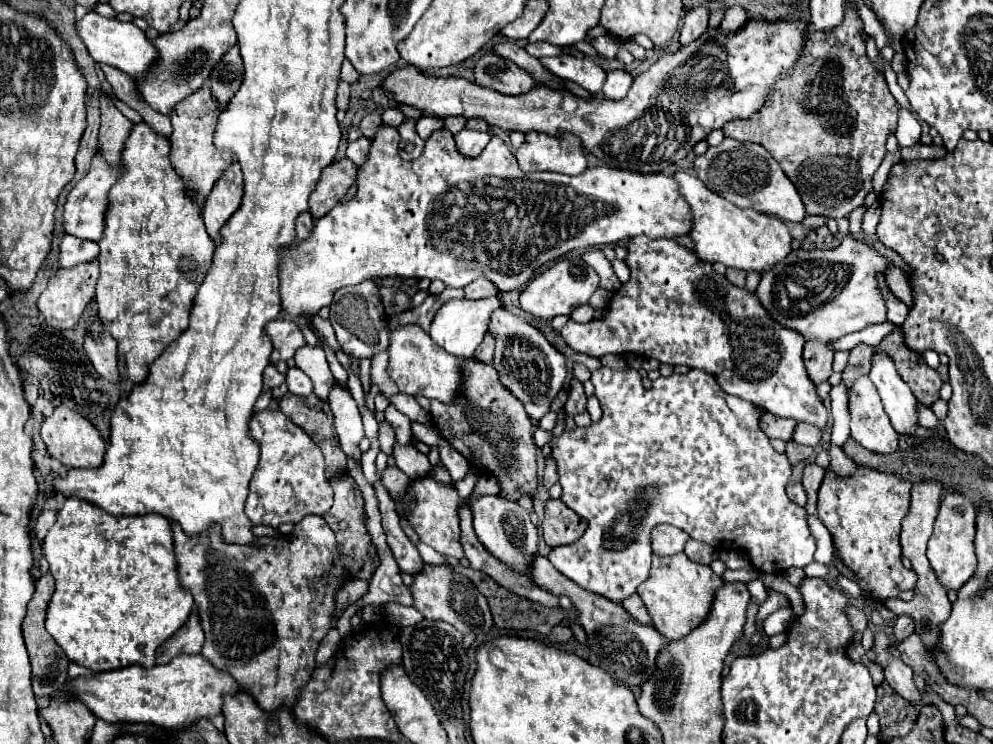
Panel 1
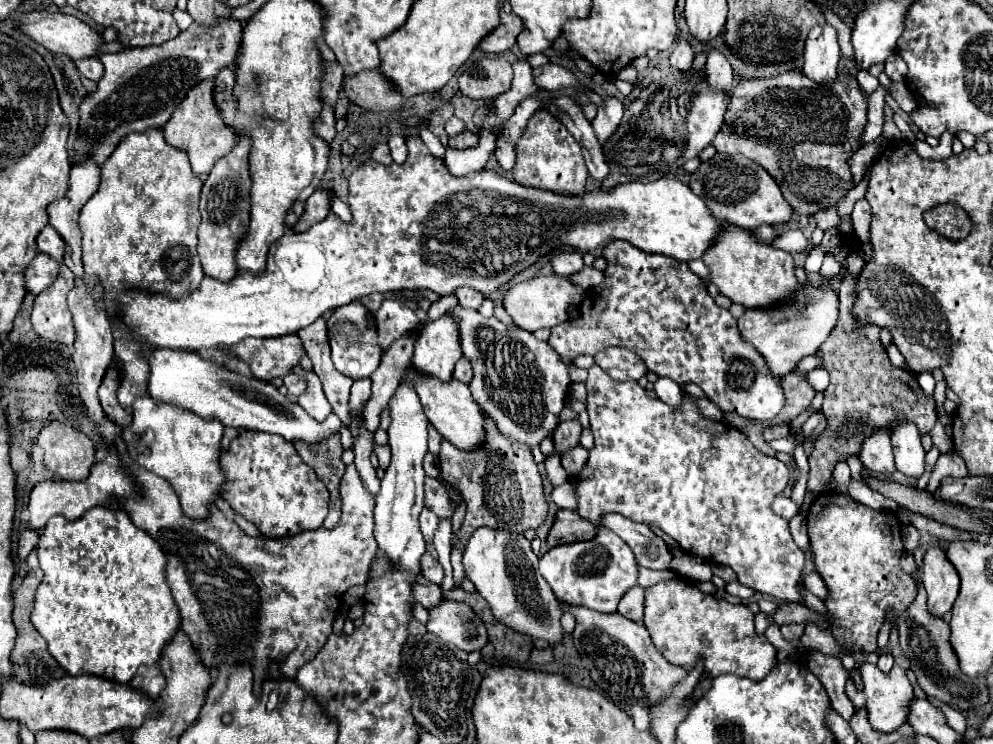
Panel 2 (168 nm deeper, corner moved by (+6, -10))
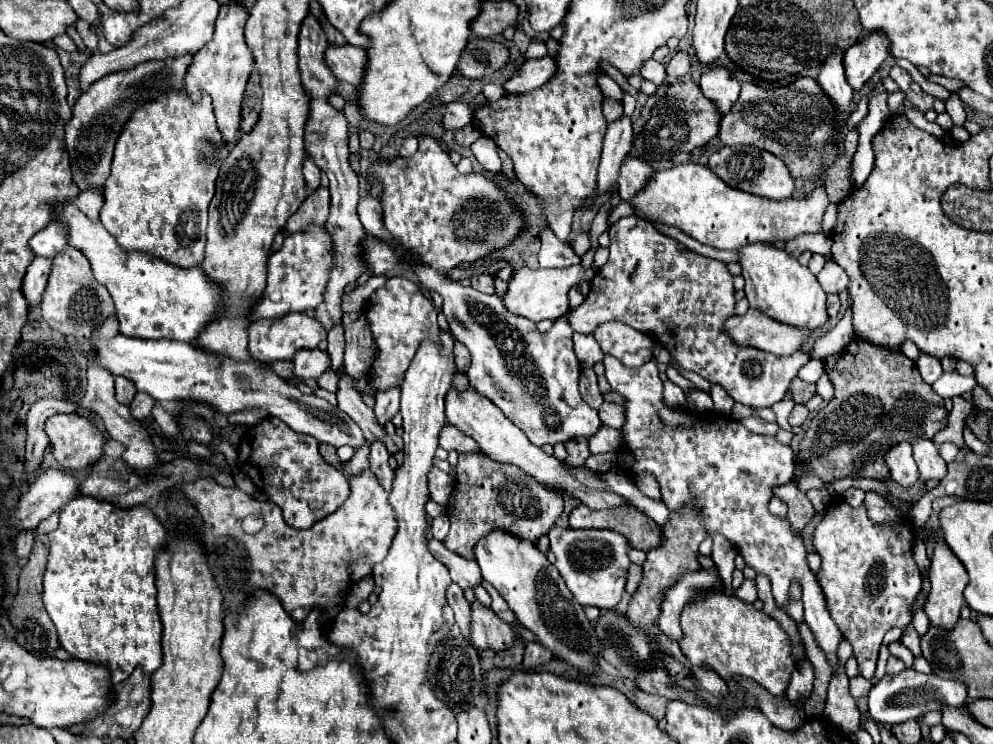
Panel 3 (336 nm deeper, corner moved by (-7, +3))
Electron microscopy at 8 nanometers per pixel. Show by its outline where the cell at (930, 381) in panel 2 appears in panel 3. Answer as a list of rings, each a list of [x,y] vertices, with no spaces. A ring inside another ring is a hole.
[[[951,371],[951,373],[945,373],[937,383],[933,383],[933,391],[945,399],[970,392],[976,385],[973,375],[964,376],[959,375],[957,371]]]

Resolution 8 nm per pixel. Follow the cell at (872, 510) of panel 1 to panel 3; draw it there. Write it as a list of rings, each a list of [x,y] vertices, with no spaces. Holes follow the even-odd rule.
[[[833,497],[829,507],[825,509],[823,519],[819,521],[813,533],[813,545],[823,559],[817,579],[825,593],[829,613],[837,623],[837,627],[841,629],[843,637],[851,643],[853,655],[857,657],[857,663],[859,663],[859,673],[869,681],[875,675],[877,655],[883,645],[885,633],[893,627],[907,627],[911,623],[913,619],[911,609],[923,587],[923,577],[911,553],[915,543],[915,533],[911,533],[911,525],[907,527],[909,529],[903,533],[903,525],[899,523],[875,523],[873,519],[867,517],[867,511],[863,505],[853,509],[843,497]]]

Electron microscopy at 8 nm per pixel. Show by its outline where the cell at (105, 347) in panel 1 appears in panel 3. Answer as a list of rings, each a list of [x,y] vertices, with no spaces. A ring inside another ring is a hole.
[[[121,377],[115,379],[115,399],[119,403],[129,405],[133,401],[135,393],[137,393],[137,389],[133,387],[133,383],[129,383],[129,379],[121,379]]]

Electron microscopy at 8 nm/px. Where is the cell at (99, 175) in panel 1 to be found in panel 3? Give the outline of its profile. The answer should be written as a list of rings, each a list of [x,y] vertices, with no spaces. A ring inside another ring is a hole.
[[[51,221],[45,229],[35,233],[29,241],[29,247],[35,255],[43,257],[55,257],[69,245],[69,233],[63,221]]]

